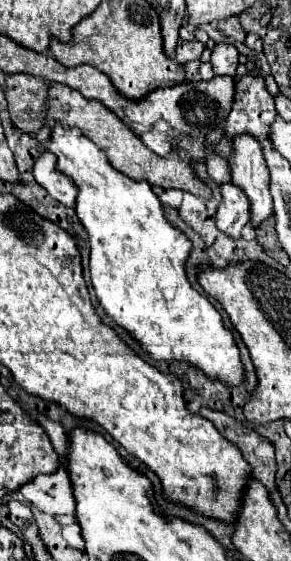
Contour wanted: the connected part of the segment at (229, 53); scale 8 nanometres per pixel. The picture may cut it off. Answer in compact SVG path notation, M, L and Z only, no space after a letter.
M217 44L211 54L211 64L213 64L215 74L235 76L235 70L239 64L237 48L233 44Z

